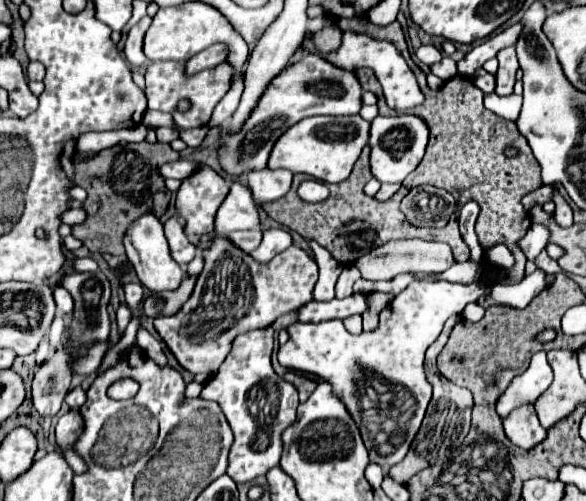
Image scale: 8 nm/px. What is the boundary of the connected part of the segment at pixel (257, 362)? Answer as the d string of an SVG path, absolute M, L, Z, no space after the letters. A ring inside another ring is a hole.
M273 328L253 330L235 338L231 354L219 368L219 374L205 384L201 398L219 402L233 430L235 442L229 454L227 474L235 482L251 482L279 464L283 442L281 434L295 422L299 396L297 388L275 374L271 366Z

